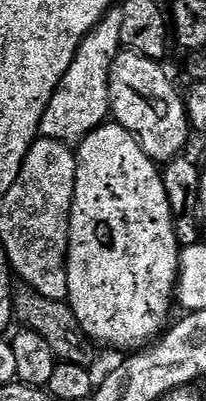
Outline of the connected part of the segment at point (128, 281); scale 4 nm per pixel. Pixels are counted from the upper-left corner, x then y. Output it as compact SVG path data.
M100 125L77 145L77 179L67 248L67 301L87 336L100 346L127 349L123 351L139 351L150 346L172 320L180 252L160 166L145 155L139 140L125 126Z

